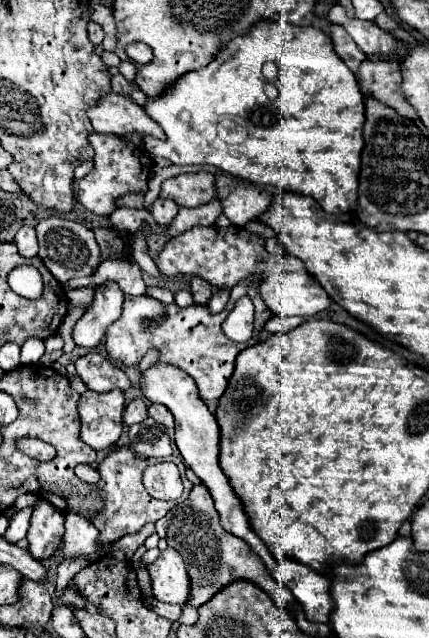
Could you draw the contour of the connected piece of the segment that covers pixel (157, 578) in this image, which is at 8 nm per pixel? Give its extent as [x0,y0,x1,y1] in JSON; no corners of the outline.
[148,548,190,606]

